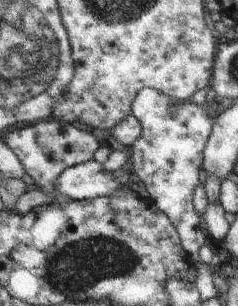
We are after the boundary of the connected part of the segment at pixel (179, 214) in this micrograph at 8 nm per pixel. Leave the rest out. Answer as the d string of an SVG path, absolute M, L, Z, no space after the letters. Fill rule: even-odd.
M143 89L133 103L133 115L143 123L145 129L141 139L131 147L133 165L129 169L133 169L139 181L145 185L147 193L151 195L149 199L155 201L157 207L177 225L183 247L189 251L193 265L201 263L201 247L211 245L211 239L207 239L201 229L203 217L199 215L193 199L193 193L201 181L199 169L205 163L205 149L217 121L215 117L207 115L207 107L217 107L211 97L207 105L197 105L193 101L179 103L157 89Z

